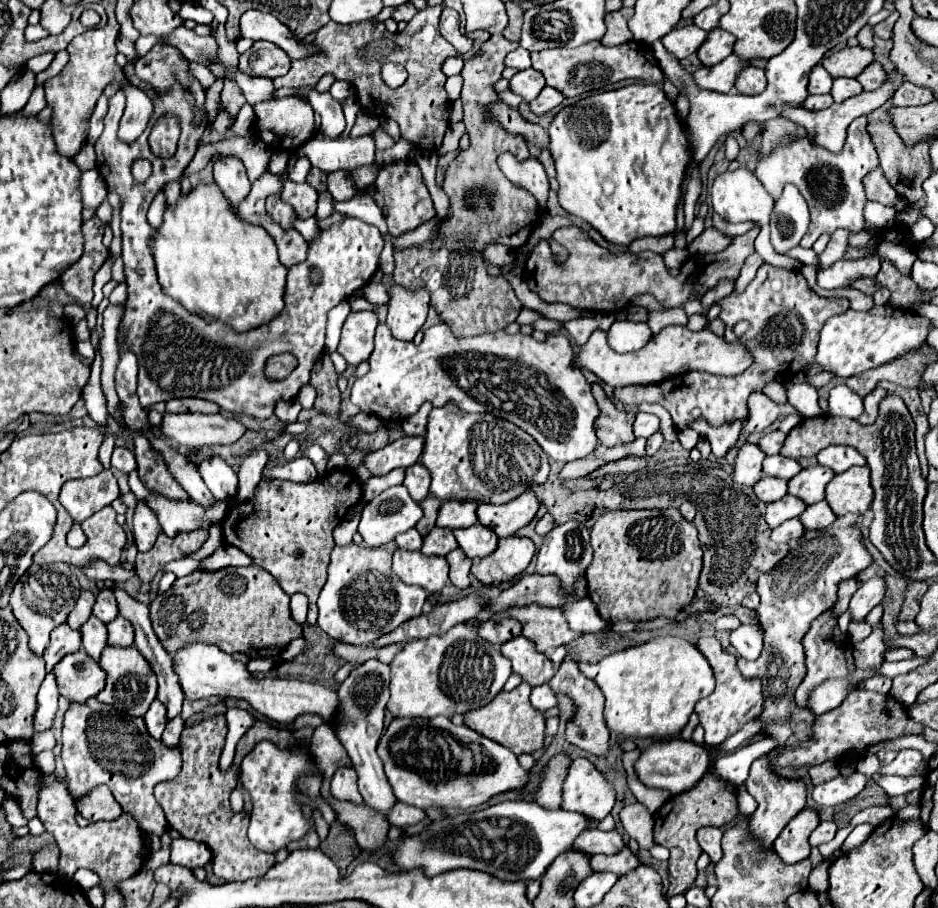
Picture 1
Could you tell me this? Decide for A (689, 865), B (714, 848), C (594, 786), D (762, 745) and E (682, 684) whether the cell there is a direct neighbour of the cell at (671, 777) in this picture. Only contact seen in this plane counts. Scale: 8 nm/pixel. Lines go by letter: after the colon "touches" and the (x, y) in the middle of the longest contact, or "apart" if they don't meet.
A: touches (693, 786)
B: apart
C: apart
D: touches (710, 762)
E: touches (666, 738)

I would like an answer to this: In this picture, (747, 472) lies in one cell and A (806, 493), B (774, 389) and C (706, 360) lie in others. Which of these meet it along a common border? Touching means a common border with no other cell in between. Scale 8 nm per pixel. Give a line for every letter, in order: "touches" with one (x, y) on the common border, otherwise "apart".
A: apart
B: apart
C: apart

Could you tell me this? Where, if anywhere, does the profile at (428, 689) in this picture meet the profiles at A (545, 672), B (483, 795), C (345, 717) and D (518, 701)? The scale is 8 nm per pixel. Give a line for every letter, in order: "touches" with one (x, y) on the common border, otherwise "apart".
A: touches (507, 659)
B: touches (423, 717)
C: touches (388, 686)
D: touches (484, 705)

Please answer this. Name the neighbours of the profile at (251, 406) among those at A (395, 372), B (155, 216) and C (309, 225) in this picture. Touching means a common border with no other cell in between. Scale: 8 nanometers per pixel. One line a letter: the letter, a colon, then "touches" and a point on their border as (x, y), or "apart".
A: apart
B: touches (148, 209)
C: touches (316, 237)

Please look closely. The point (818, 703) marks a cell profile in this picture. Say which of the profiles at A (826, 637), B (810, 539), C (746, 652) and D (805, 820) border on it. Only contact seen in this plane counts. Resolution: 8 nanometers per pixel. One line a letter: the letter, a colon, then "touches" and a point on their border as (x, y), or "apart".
A: touches (822, 683)
B: touches (810, 711)
C: apart
D: apart

